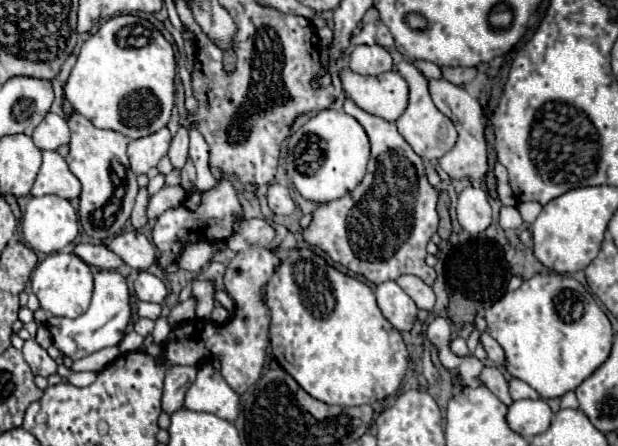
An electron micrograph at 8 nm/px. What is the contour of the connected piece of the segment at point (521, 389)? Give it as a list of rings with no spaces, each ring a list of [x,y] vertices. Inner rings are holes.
[[[512,378],[510,382],[508,382],[508,386],[510,386],[510,396],[512,396],[512,400],[522,400],[522,398],[540,398],[538,396],[538,392],[532,388],[532,386],[528,386],[526,382],[522,382],[522,380],[518,380],[518,378]]]

